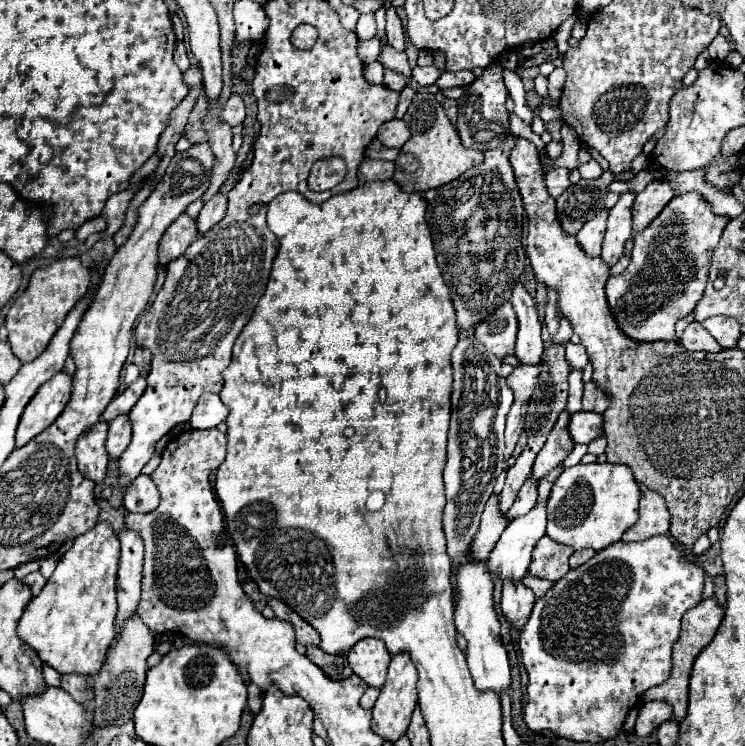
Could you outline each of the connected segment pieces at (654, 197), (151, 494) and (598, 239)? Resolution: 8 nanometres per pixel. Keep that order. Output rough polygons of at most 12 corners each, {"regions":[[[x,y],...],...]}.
{"regions":[[[652,181],[636,195],[632,233],[624,255],[633,249],[638,231],[674,197],[670,181]],[[138,475],[124,491],[126,511],[152,511],[158,489]],[[608,209],[598,211],[576,239],[588,255],[600,255]]]}

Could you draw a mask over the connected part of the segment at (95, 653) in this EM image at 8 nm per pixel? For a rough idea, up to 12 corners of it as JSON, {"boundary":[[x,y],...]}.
{"boundary":[[76,537],[18,637],[58,673],[98,673],[120,541]]}

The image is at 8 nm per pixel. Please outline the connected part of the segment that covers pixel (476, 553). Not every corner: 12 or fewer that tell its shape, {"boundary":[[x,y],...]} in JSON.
{"boundary":[[492,493],[468,557],[486,561],[508,525],[500,495]]}

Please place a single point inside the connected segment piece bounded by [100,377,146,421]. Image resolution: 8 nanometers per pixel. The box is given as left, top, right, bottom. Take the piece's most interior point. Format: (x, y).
(127, 399)

